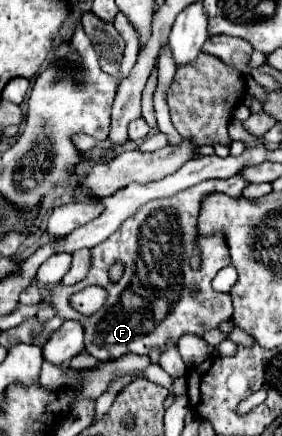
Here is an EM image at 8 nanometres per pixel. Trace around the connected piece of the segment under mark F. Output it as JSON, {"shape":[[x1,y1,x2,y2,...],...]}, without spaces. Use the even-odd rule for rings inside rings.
{"shape":[[232,176,224,180,204,180,192,188,186,188,170,198,160,198,144,204,116,234,94,246,92,266,86,278,74,286,56,284,50,288,50,304,56,310,54,318,44,324,44,338,50,338,64,320,76,320,84,326,84,346,86,352,96,356,100,362,108,362,112,358,120,358,124,354,150,354,150,350,164,352,168,342,180,340,184,334,204,336,208,330,218,328,224,320,232,318,232,298,228,294,220,294,212,288,212,278,218,270,230,266,228,244,224,242,224,234,198,234,198,212,202,198,208,194,220,192,230,198,240,198,242,190,248,186,248,180,242,176],[194,246,202,252,202,268,190,268,190,252],[114,262,124,262,126,270,120,282,108,280,108,268],[190,282,198,284,198,294,190,296],[100,286,108,292,106,304,92,314,90,318,78,314,68,304,68,296,86,288]]}

